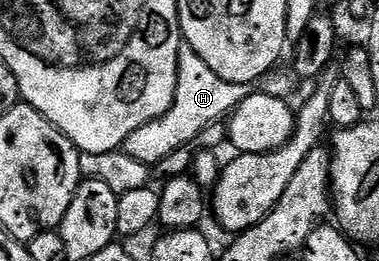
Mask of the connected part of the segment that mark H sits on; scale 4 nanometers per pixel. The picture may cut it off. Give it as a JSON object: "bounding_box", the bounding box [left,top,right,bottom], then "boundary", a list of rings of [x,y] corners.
{"bounding_box":[127,46,251,165],"boundary":[[[182,46],[177,62],[177,95],[173,98],[171,109],[155,121],[139,128],[127,144],[128,154],[140,162],[157,165],[168,155],[193,145],[193,142],[208,129],[212,123],[224,120],[233,114],[241,102],[251,94],[248,83],[232,83],[224,80],[195,49]]]}

